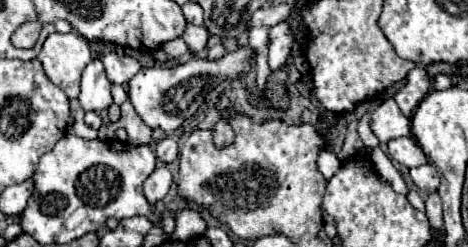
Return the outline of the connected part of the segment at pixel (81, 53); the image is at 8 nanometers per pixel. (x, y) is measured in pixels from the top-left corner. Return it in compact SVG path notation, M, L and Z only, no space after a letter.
M77 32L49 34L39 52L39 60L47 78L59 86L69 98L79 96L79 78L93 60L91 48Z

